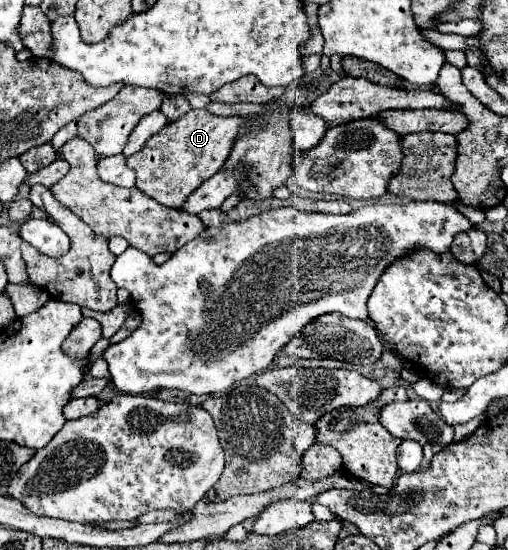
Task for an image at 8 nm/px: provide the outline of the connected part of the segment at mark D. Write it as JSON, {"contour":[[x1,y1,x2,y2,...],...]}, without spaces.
{"contour":[[191,109,177,121,165,125,159,133,155,133,145,147,127,157,127,165,137,173,137,187,153,197,155,201,181,209,187,197,201,185,201,181,215,175,231,155,231,147,235,145,247,117,217,117,207,109]]}

